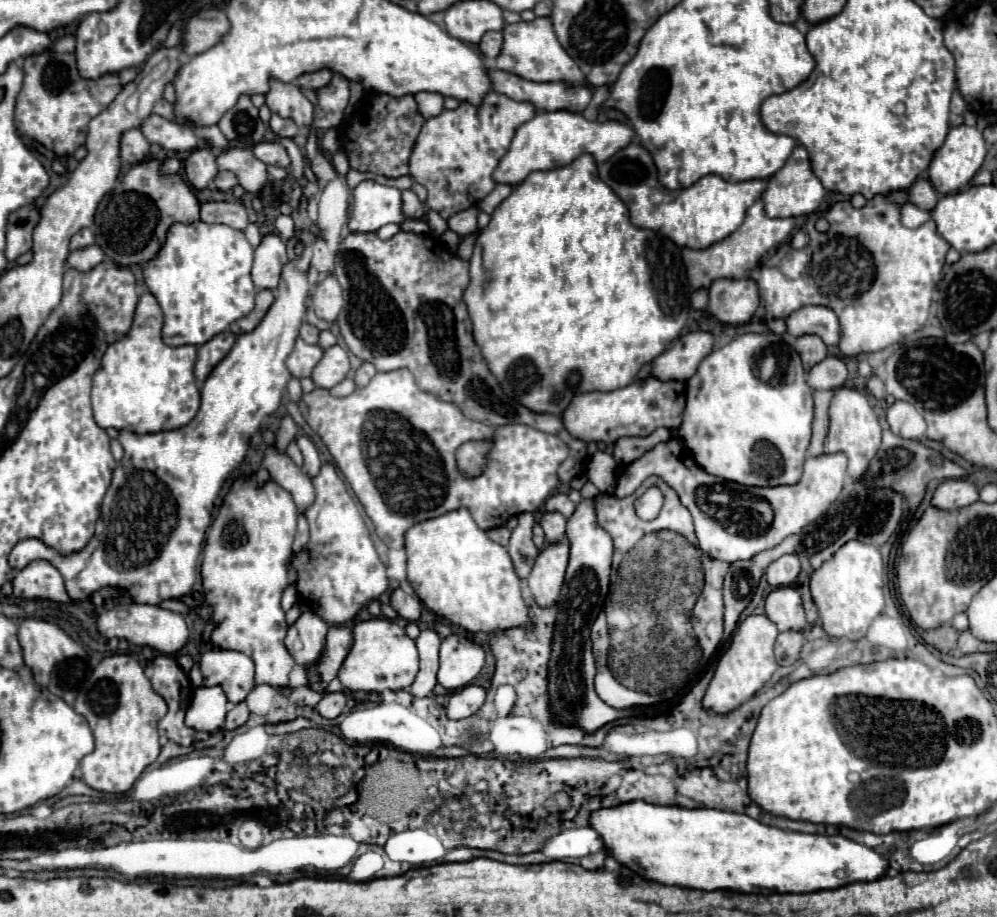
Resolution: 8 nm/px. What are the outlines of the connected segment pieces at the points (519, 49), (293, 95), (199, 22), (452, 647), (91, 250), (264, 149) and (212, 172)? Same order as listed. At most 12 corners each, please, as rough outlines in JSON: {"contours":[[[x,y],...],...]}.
{"contours":[[[550,18],[508,24],[496,68],[532,82],[586,82]],[[270,80],[266,104],[274,114],[312,124],[314,106],[296,84]],[[208,8],[184,28],[188,56],[212,48],[230,28],[224,10]],[[450,634],[438,684],[460,690],[480,674],[482,644]],[[96,244],[70,252],[66,266],[88,272],[104,260]],[[260,142],[254,156],[270,166],[290,166],[290,156],[276,142]],[[210,146],[190,152],[184,162],[186,180],[206,188],[218,174],[216,154]]]}

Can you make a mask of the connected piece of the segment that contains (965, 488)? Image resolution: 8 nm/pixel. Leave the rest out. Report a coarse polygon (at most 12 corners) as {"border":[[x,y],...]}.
{"border":[[966,478],[936,488],[932,506],[956,510],[978,500],[978,486]]}

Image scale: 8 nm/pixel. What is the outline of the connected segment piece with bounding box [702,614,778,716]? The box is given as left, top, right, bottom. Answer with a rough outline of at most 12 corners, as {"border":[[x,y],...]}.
{"border":[[748,616],[702,700],[726,716],[776,672],[776,624]]}

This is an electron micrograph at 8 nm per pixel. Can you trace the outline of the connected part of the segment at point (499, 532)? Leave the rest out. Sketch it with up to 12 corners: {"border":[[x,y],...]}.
{"border":[[506,526],[488,532],[491,540],[506,546],[511,531]]}

